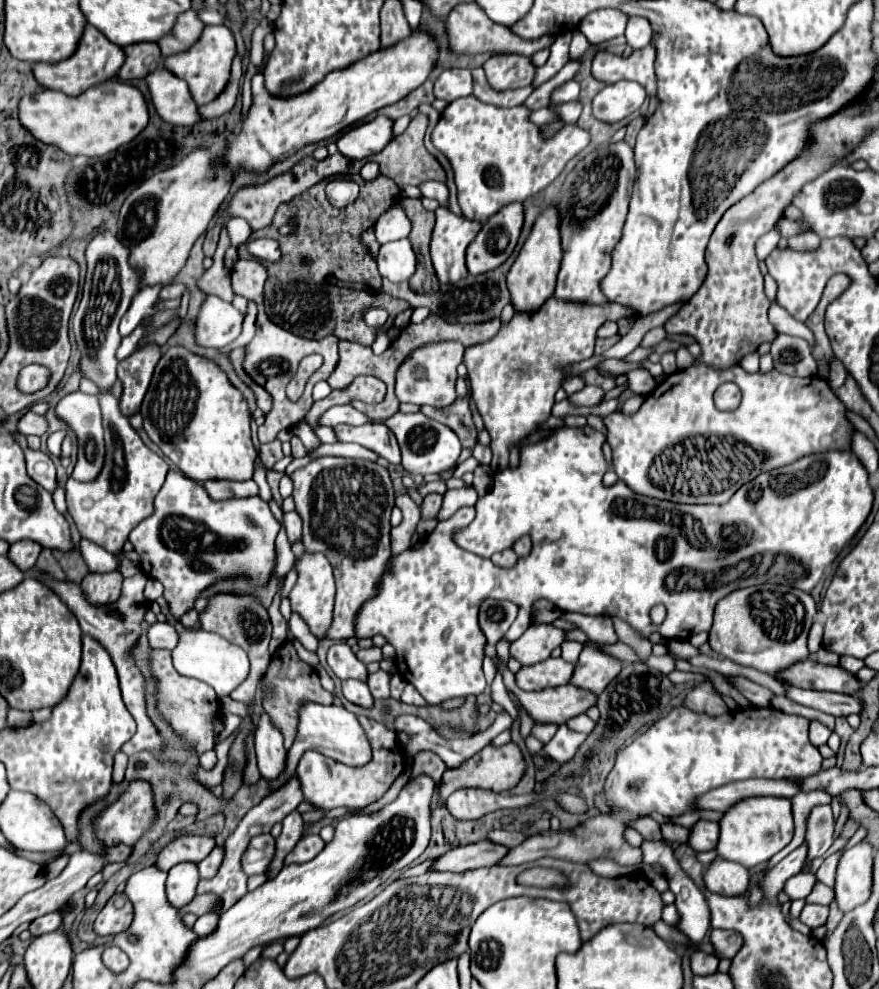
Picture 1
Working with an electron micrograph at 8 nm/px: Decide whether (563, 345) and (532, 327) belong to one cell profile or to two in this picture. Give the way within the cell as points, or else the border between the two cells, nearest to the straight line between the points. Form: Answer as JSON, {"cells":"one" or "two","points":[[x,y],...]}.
{"cells":"one","points":[[542,347]]}

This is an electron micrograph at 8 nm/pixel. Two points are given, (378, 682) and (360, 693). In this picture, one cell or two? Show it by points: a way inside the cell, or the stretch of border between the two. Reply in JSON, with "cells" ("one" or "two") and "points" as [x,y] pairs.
{"cells":"two","points":[[366,682],[369,686],[371,695],[374,697],[374,700],[376,702]]}

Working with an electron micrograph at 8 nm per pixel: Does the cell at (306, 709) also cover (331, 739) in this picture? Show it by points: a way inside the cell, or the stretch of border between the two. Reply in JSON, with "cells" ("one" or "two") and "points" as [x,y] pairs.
{"cells":"one","points":[[321,724]]}

